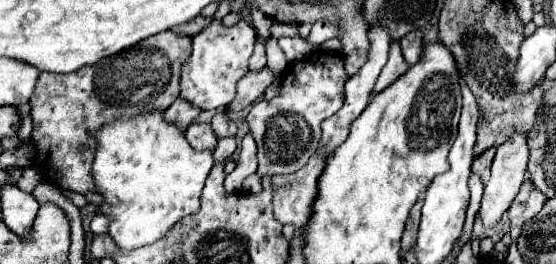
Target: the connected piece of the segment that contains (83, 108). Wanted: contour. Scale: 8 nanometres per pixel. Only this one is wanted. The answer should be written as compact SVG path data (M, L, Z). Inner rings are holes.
M165 30L161 34L155 34L153 38L145 38L145 42L139 42L137 46L131 46L129 50L121 50L121 54L105 58L105 62L97 62L97 66L85 66L73 74L49 74L41 72L31 102L31 118L33 118L33 134L31 142L35 146L37 164L47 166L47 170L41 170L47 178L55 180L59 188L73 190L73 192L89 192L95 190L93 176L91 176L91 164L95 154L95 132L105 124L113 122L117 118L133 118L139 112L161 108L165 110L169 104L175 102L179 96L179 78L181 78L181 66L191 56L192 38L177 36L171 30ZM159 50L167 56L167 60L159 60Z

